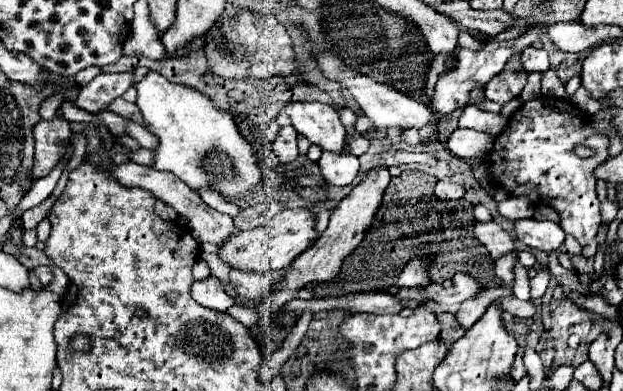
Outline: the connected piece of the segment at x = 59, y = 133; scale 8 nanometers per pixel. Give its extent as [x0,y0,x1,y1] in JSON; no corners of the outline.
[31,117,71,181]

